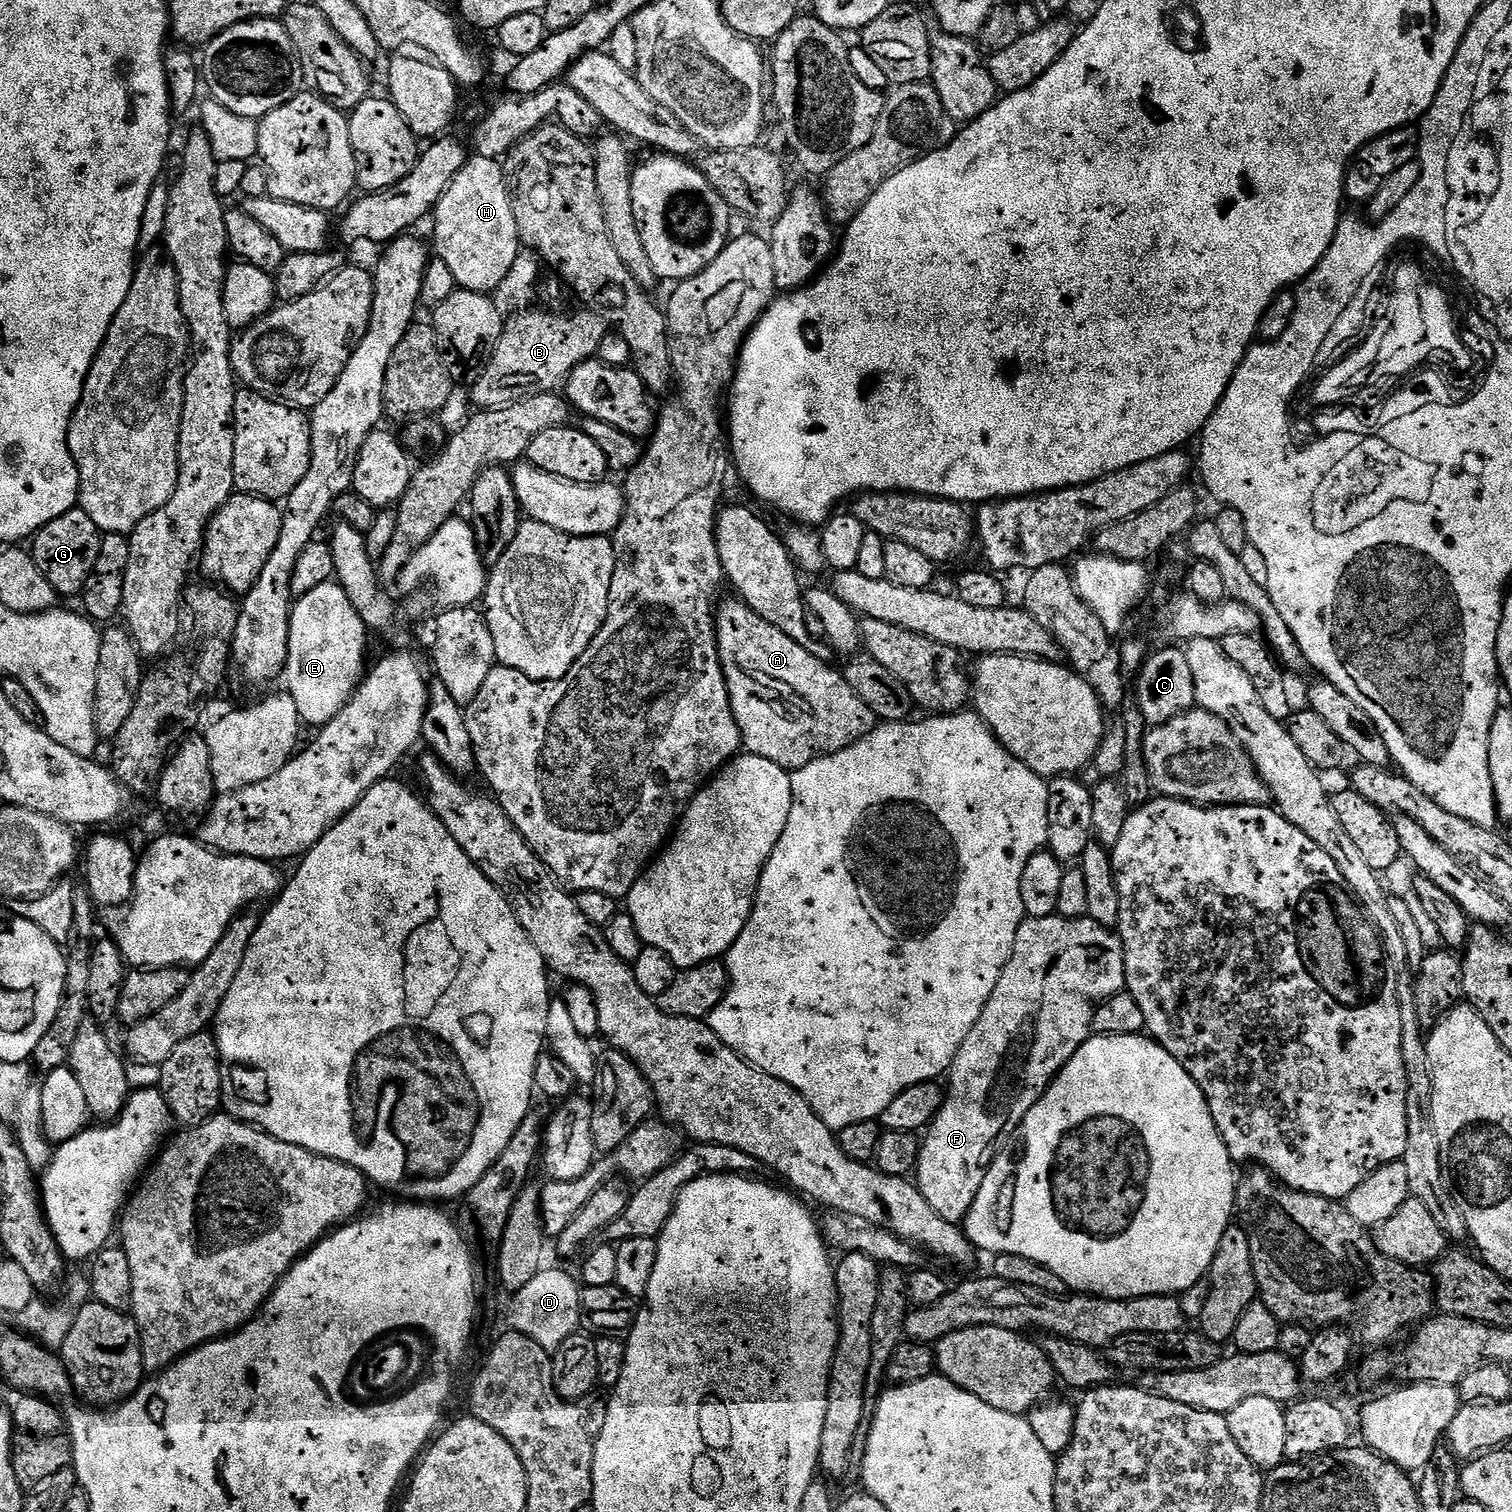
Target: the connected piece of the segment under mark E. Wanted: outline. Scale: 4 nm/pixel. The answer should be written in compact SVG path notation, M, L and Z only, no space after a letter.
M335 582L317 586L310 590L310 594L299 597L293 603L288 635L288 661L284 663L282 680L288 683L285 684L286 691L294 698L294 706L298 706L298 714L305 725L329 724L351 702L352 695L359 688L370 664L368 636L370 629L362 622L358 610L354 610L346 590L342 590Z

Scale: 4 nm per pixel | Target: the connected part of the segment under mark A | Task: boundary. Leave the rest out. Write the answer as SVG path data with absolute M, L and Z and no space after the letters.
M739 598L731 599L732 600L726 601L725 604L723 601L714 612L716 617L716 648L720 651L720 665L724 670L726 686L730 694L732 713L740 727L740 739L743 747L747 749L751 755L757 756L758 758L766 758L770 762L782 766L791 774L802 770L802 766L810 766L810 762L814 762L820 756L829 756L838 750L846 750L846 746L858 742L866 734L872 732L878 723L876 716L870 710L870 706L866 706L866 702L862 702L862 698L858 698L858 694L854 694L854 690L850 690L843 671L837 670L837 672L835 672L834 669L828 668L832 667L829 661L820 660L814 654L807 652L802 646L798 646L798 642L794 642L794 638L782 634L782 630L770 626L770 622L766 622L758 614L754 614L754 610L750 610L743 600Z

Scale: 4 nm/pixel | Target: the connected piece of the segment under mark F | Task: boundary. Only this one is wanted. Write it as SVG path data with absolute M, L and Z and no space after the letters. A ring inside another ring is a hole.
M1059 914L1046 918L1026 918L1021 922L1018 934L1014 938L1012 956L1006 962L1006 966L1002 970L1002 978L998 978L998 986L994 986L994 994L990 994L978 1022L974 1022L974 1030L970 1030L970 1034L966 1034L966 1042L962 1042L962 1046L954 1058L950 1075L947 1077L947 1080L949 1080L948 1084L946 1083L944 1105L936 1119L928 1125L926 1129L928 1137L925 1135L920 1145L920 1161L916 1163L914 1183L919 1188L922 1198L926 1198L926 1202L930 1202L932 1209L936 1213L942 1214L942 1218L946 1218L951 1224L959 1225L963 1225L964 1221L968 1219L970 1210L974 1206L974 1198L978 1198L978 1190L982 1190L982 1182L986 1178L988 1167L992 1165L993 1160L998 1155L998 1149L1001 1147L999 1144L1008 1135L1009 1139L1017 1131L1018 1125L1024 1121L1026 1114L1030 1114L1032 1107L1040 1101L1042 1094L1048 1089L1048 1085L1056 1079L1060 1069L1093 1035L1092 1023L1094 1022L1096 1008L1103 1000L1108 1000L1111 996L1117 996L1120 992L1125 991L1125 978L1124 944L1113 929L1087 918L1071 920Z

